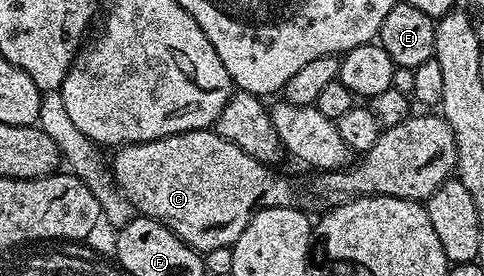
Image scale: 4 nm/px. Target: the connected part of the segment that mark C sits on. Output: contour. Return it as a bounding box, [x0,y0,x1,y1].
[110,112,456,255]

